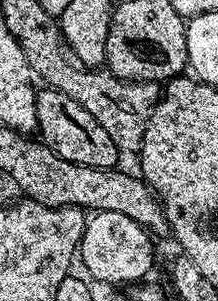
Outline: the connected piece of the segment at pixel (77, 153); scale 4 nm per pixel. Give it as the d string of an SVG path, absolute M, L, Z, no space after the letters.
M44 88L37 93L36 124L44 145L49 146L62 160L81 162L83 166L93 166L99 170L110 170L117 165L118 151L106 128L102 128L102 124L98 124L98 120L94 120L82 104L78 104L78 100L70 100L70 96L60 90Z

